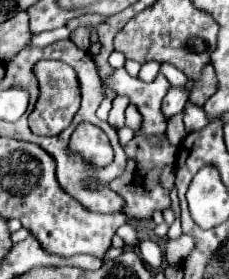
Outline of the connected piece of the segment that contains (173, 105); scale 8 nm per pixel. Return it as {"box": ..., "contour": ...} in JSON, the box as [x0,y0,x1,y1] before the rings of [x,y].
{"box":[162,85,190,119],"contour":[[[186,85],[170,87],[170,91],[166,93],[166,97],[162,101],[162,111],[164,111],[166,119],[170,119],[172,115],[180,113],[184,109],[184,105],[188,103],[188,97],[190,97],[190,89]]]}

